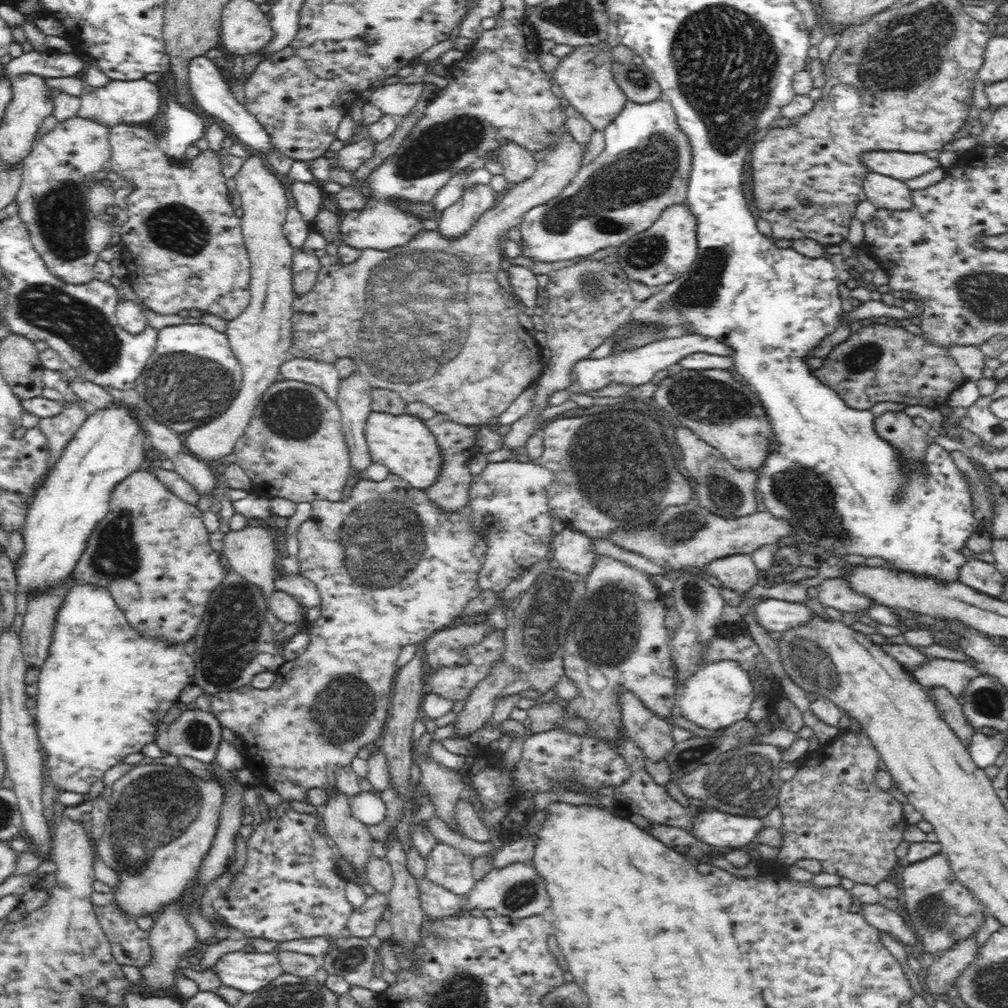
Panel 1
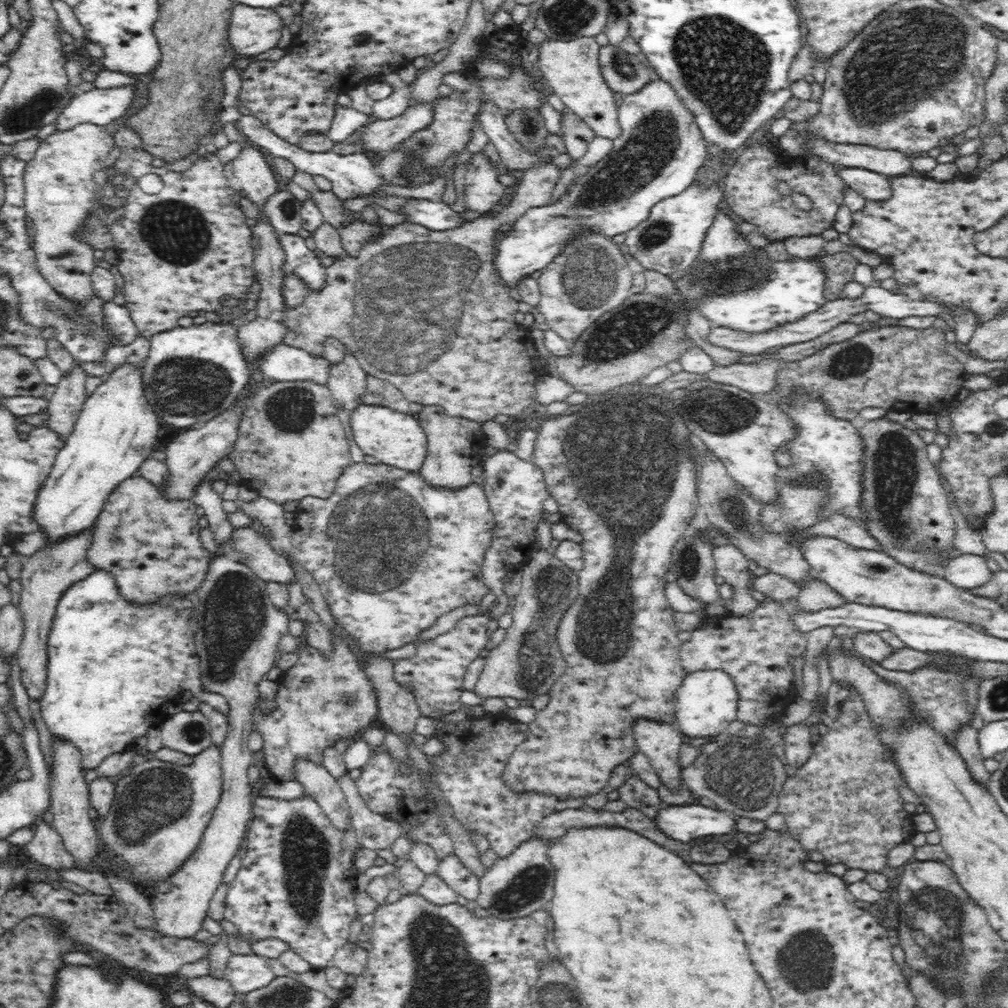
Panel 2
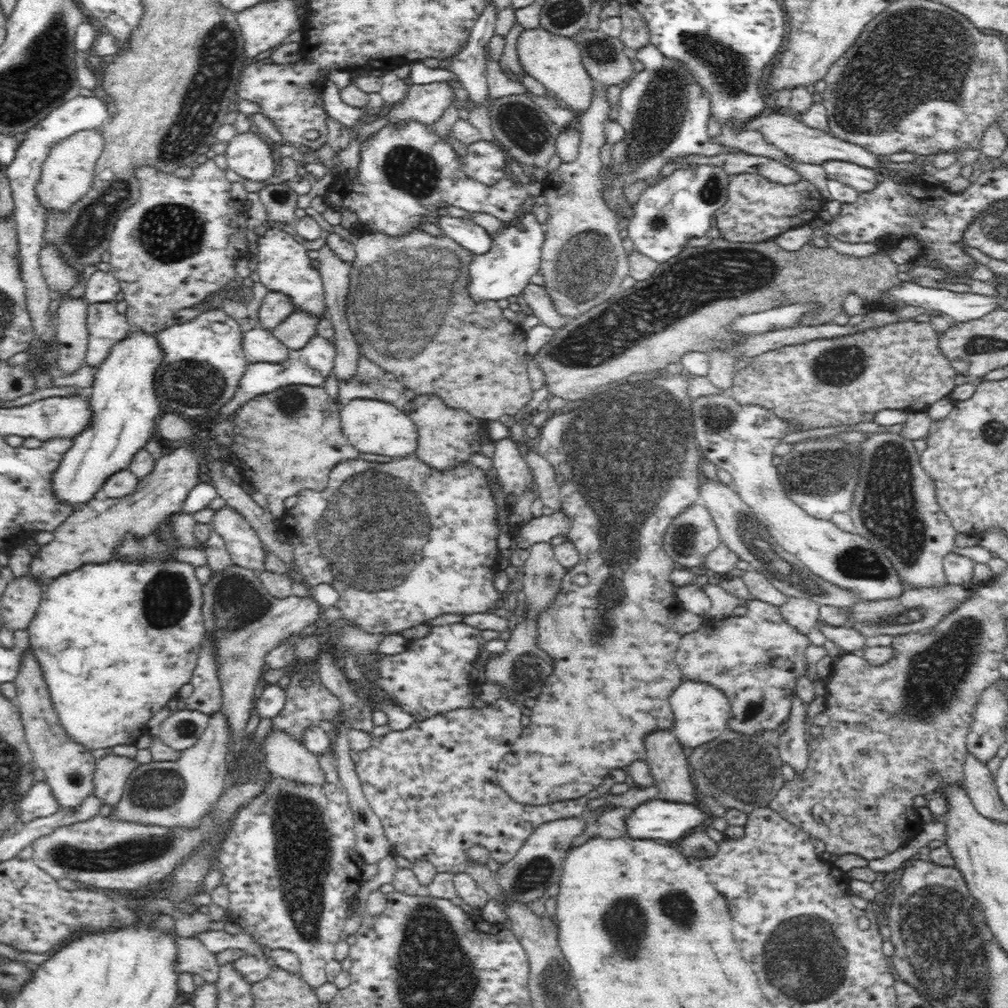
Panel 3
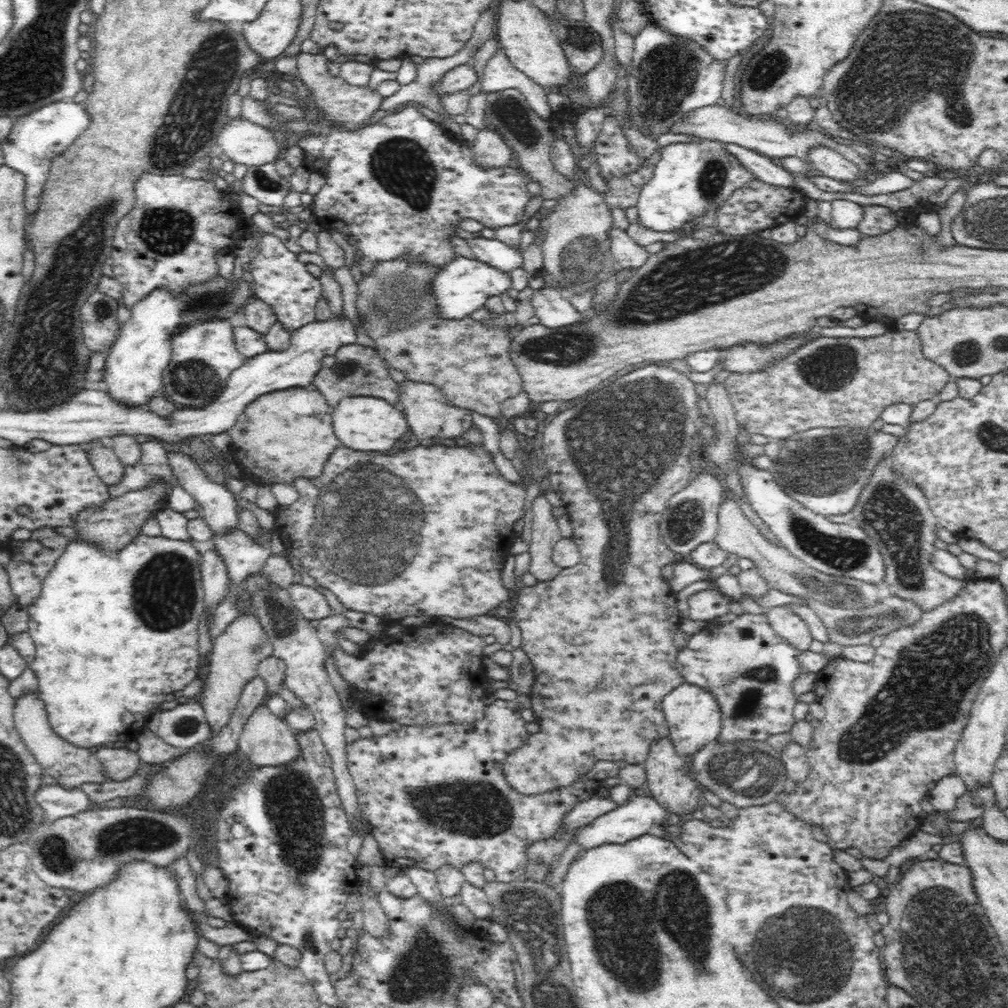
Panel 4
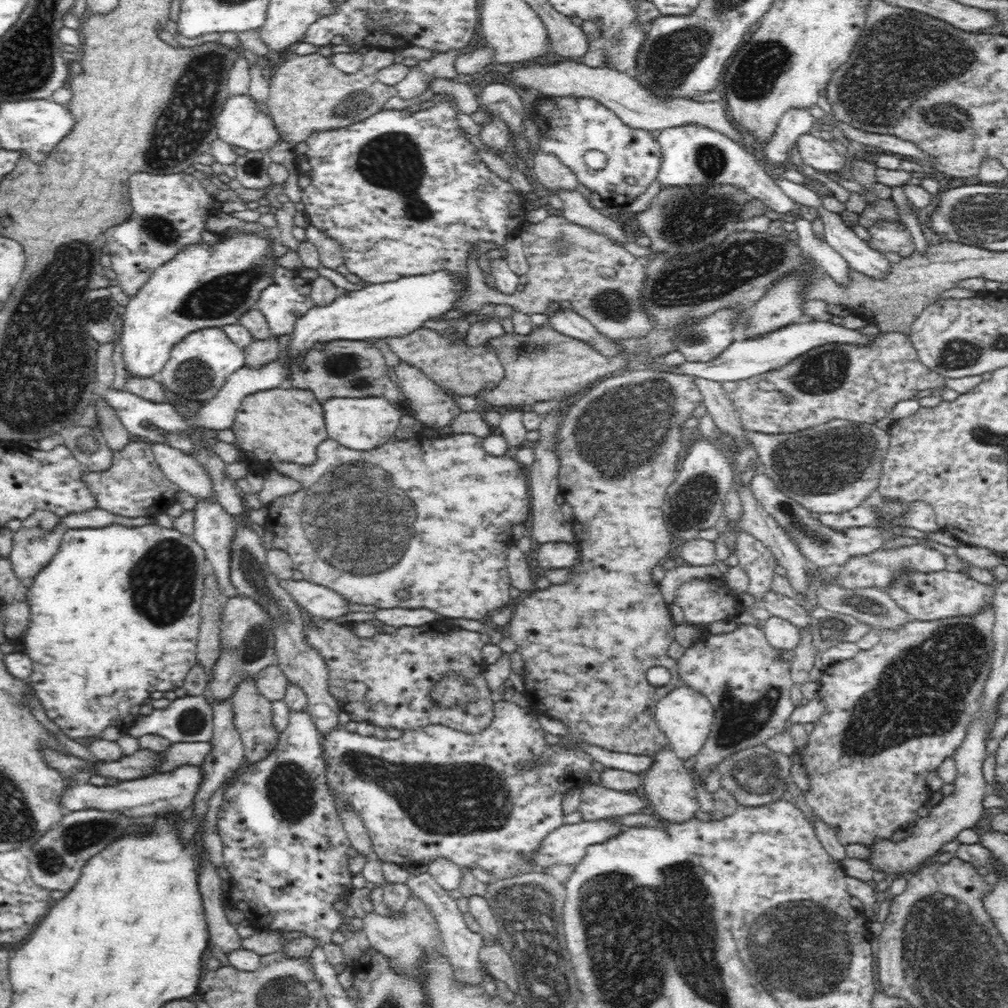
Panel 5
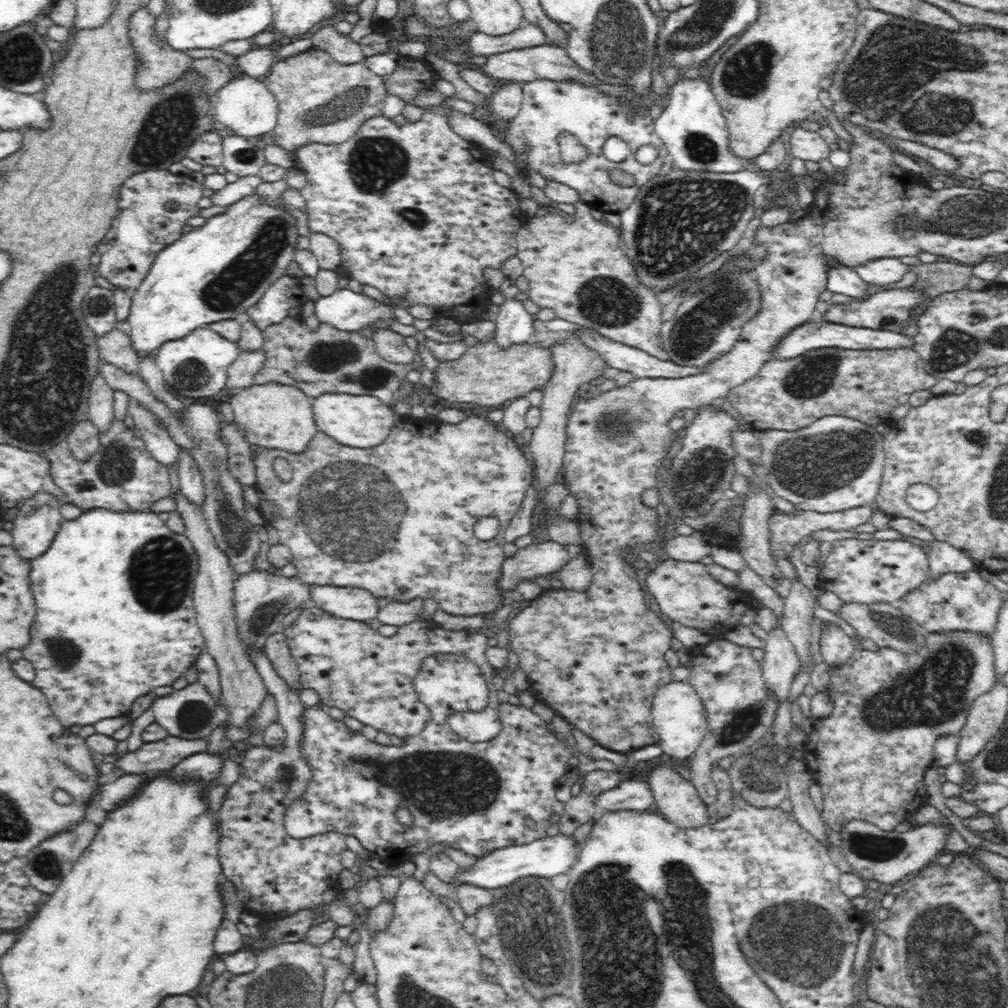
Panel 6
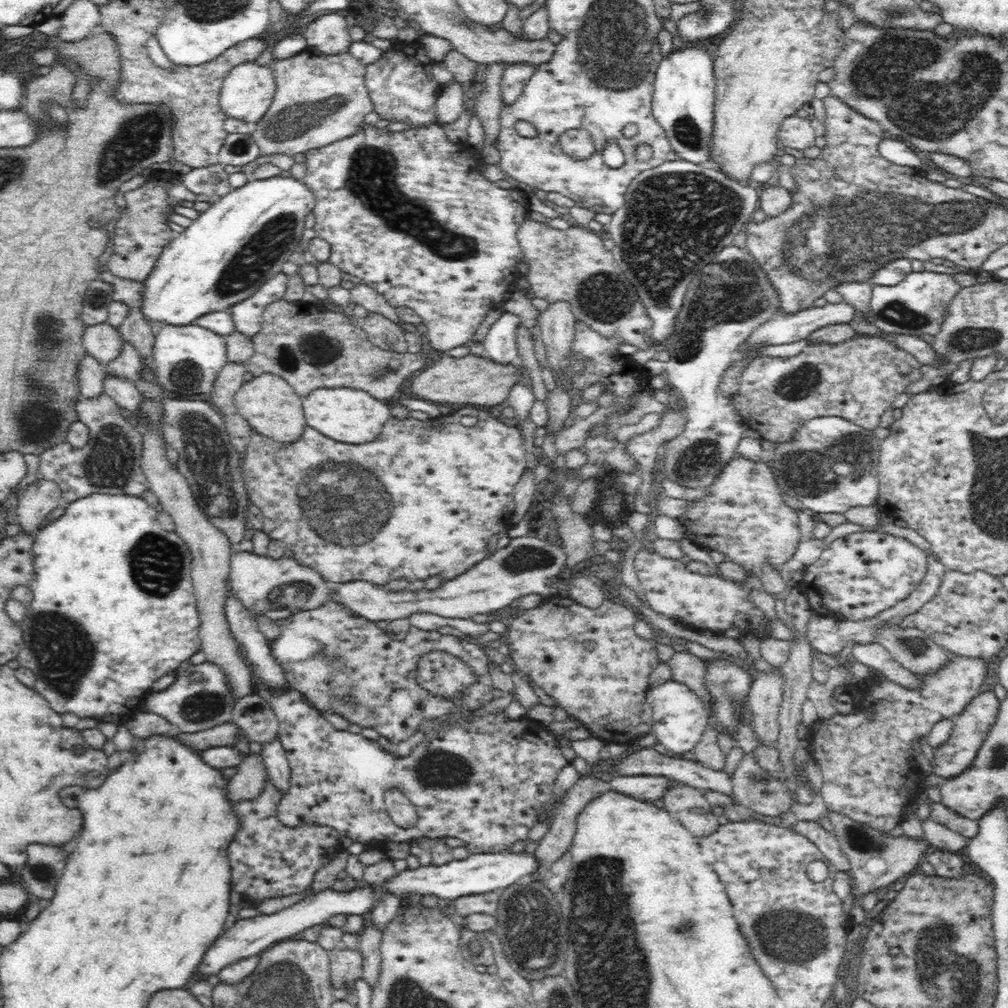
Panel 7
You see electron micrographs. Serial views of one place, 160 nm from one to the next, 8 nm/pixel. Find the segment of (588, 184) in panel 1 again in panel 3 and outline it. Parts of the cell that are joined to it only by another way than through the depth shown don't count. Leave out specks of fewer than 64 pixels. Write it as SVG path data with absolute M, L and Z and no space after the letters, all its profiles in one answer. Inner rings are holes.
M650 43L636 50L635 58L636 61L644 64L644 70L635 74L631 81L621 86L620 107L618 114L615 116L616 121L624 127L626 136L619 143L614 143L612 147L612 163L610 166L603 168L602 174L603 180L606 181L604 188L602 188L606 203L613 212L617 212L617 217L626 215L628 218L634 216L634 209L623 195L622 189L624 187L640 179L647 180L646 187L649 187L666 178L660 175L660 169L671 158L675 159L685 154L712 157L720 153L734 152L734 148L730 148L728 152L724 145L708 141L710 93L706 93L706 90L698 86L693 74L691 74L690 70L687 70L686 66L676 62L673 58L666 57ZM524 214L518 224L505 227L497 234L493 235L493 243L486 254L474 255L469 264L469 277L467 282L467 291L470 293L474 302L497 301L508 296L516 296L523 292L526 285L530 282L533 274L540 272L541 268L541 250L545 239L544 224L538 223L534 214Z

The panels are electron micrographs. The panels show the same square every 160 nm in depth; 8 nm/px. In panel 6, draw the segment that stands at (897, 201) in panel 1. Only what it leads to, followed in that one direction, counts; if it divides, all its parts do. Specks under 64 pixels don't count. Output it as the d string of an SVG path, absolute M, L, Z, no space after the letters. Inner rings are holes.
M803 127L795 128L786 144L790 158L796 157L818 162L823 158L828 158L831 152L828 143L817 132Z

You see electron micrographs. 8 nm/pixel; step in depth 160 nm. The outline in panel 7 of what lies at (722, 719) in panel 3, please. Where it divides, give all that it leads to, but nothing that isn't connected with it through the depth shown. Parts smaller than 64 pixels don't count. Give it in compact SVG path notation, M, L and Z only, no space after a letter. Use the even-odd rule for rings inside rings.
M673 679L652 688L648 698L653 711L651 732L656 735L657 742L676 754L692 750L700 742L709 721L709 711L703 700L688 686Z

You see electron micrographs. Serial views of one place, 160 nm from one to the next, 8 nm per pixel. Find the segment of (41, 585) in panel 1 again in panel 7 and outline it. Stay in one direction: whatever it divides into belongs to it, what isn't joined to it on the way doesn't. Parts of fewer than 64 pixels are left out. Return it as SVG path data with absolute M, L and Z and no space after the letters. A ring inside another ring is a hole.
M281 175L269 179L248 181L240 188L214 199L212 206L202 212L183 232L163 248L149 276L144 280L142 316L166 325L186 326L209 312L226 311L229 306L245 301L267 280L282 273L282 264L298 248L304 232L304 222L315 208L314 193L303 180Z

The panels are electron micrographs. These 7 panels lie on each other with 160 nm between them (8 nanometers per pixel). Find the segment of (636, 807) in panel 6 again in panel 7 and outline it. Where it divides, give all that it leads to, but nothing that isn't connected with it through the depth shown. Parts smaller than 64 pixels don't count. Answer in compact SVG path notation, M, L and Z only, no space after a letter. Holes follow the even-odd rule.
M615 775L609 780L610 789L636 798L636 800L650 802L661 799L673 782L674 780L670 777L652 775Z

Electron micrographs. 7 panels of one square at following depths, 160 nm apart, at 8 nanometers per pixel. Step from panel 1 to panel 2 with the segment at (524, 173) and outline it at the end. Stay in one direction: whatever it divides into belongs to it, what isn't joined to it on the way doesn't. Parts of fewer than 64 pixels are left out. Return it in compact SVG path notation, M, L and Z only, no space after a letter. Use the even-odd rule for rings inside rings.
M482 101L478 116L479 123L489 142L492 142L500 154L501 162L510 170L518 174L532 168L538 161L538 157L526 152L507 129L507 124L500 109L492 101Z

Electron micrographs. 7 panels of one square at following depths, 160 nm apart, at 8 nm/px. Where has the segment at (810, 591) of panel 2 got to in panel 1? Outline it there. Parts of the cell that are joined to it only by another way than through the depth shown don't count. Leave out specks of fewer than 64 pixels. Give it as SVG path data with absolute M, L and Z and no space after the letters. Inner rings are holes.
M829 578L823 580L817 586L818 600L822 605L830 608L836 608L841 612L864 612L872 605L878 605L873 602L869 596L854 592L850 585L841 578Z

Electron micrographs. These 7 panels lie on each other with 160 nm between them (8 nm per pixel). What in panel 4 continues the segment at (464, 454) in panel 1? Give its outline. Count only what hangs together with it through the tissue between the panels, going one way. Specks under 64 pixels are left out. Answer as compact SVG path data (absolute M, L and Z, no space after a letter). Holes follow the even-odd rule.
M406 380L399 384L399 389L399 406L405 414L409 429L420 441L420 446L438 446L440 439L464 436L474 426L472 411L456 407L434 385Z

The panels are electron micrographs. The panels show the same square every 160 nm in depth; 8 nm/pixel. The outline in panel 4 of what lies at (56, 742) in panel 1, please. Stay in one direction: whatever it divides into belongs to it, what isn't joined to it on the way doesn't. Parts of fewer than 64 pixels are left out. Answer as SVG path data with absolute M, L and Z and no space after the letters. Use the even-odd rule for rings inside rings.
M140 533L133 538L130 546L118 552L102 552L94 544L83 542L82 539L72 539L66 546L64 553L51 568L43 580L41 593L26 606L29 614L28 632L35 644L35 660L28 665L38 679L39 696L44 703L47 717L53 731L67 740L70 744L95 749L107 742L132 742L147 731L146 724L152 714L152 709L160 705L162 698L168 694L179 694L197 676L199 664L198 654L198 624L204 612L204 589L202 586L201 554L194 548L192 542L185 540L172 540L166 537L147 536Z

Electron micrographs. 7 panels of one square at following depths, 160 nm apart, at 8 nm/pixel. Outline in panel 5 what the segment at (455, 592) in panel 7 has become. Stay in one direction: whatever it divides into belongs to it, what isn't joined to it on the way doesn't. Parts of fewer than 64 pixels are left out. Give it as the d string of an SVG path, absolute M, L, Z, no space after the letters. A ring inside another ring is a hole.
M550 542L534 548L533 559L546 570L572 567L578 557L575 543ZM282 580L279 583L292 594L291 597L305 614L318 619L336 619L350 613L349 601L334 589L307 580Z

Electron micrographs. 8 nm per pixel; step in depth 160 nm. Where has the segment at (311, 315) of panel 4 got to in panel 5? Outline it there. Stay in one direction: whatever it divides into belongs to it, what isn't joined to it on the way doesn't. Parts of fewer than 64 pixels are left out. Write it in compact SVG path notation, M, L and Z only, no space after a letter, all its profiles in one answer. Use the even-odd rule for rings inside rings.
M276 264L272 282L262 290L255 304L276 337L290 335L298 318L315 305L311 297L311 281L300 276L298 270Z

